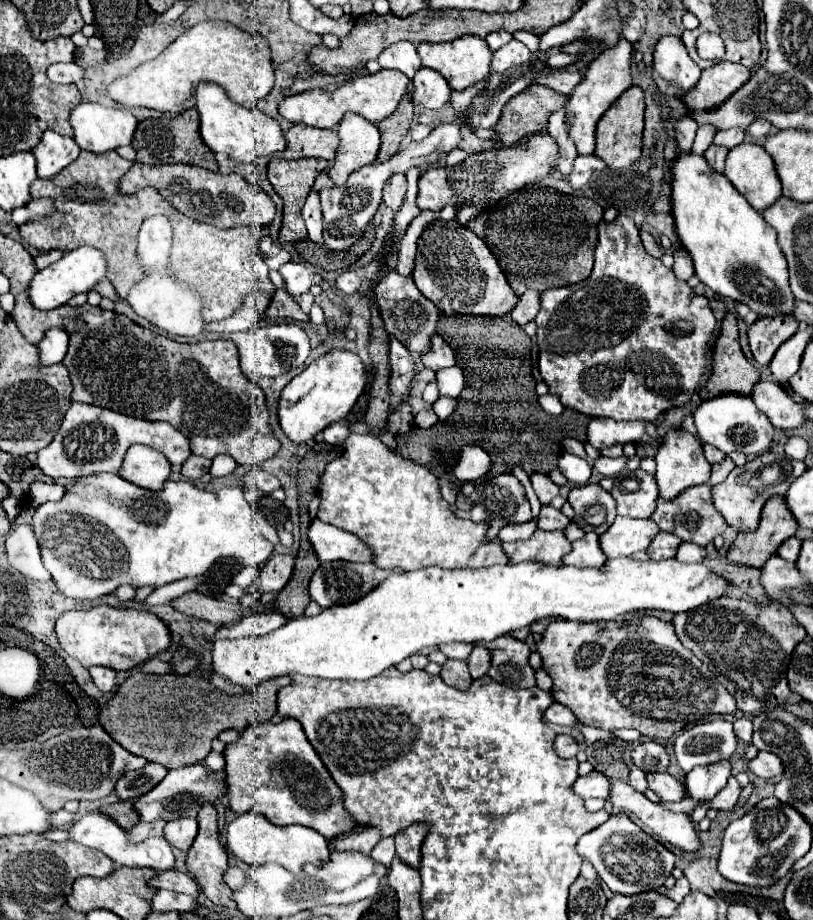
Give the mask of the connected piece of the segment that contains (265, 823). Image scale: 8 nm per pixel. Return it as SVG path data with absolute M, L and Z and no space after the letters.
M245 812L227 826L227 848L251 866L277 862L293 874L303 870L305 864L327 864L331 854L327 840L319 832L307 826L275 826L259 812Z

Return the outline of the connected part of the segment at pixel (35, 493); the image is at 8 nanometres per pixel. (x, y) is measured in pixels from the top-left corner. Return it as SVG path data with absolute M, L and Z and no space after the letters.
M35 482L29 488L29 500L31 506L41 506L47 500L61 500L61 496L65 494L65 488L61 484L47 484L47 482Z

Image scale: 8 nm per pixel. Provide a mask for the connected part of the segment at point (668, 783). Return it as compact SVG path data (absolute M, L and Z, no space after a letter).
M657 772L657 774L649 774L649 788L665 802L679 802L683 798L687 798L687 788L681 780L673 778L667 772Z

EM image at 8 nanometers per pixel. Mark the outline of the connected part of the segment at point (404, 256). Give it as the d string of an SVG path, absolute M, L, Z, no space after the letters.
M447 206L441 212L421 212L411 226L407 228L403 240L397 246L397 272L401 276L409 276L413 272L413 264L415 264L415 248L417 248L417 238L421 236L421 232L427 228L427 224L431 224L433 220L453 220L457 216L455 208Z

